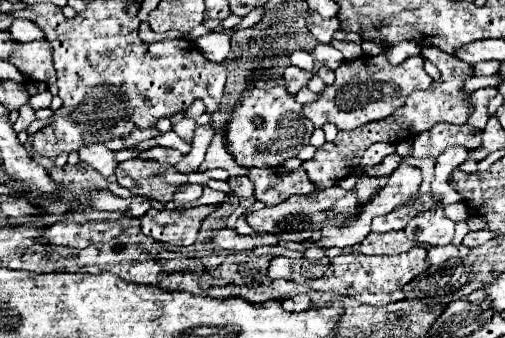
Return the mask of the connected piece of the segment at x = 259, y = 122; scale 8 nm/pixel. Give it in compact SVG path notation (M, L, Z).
M281 76L269 80L259 78L257 82L247 78L247 88L235 104L225 132L225 150L239 166L271 168L279 166L287 158L295 158L299 148L309 144L313 130L311 120L303 116L303 106L297 104L295 96L285 90Z

